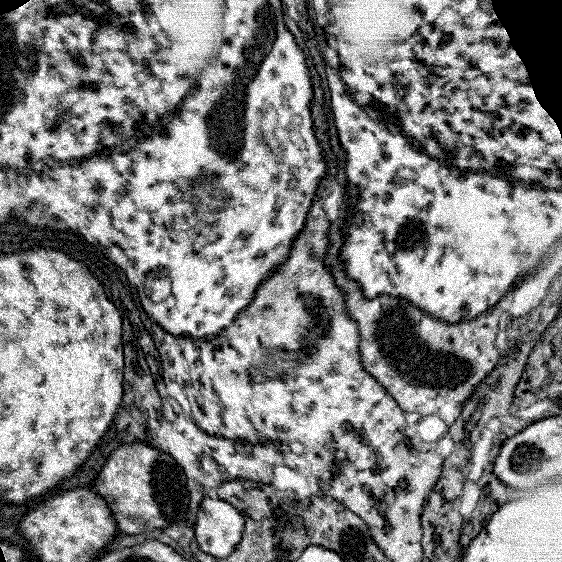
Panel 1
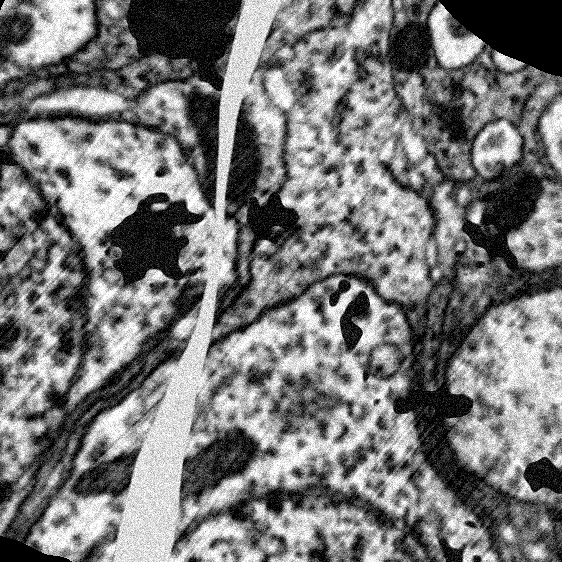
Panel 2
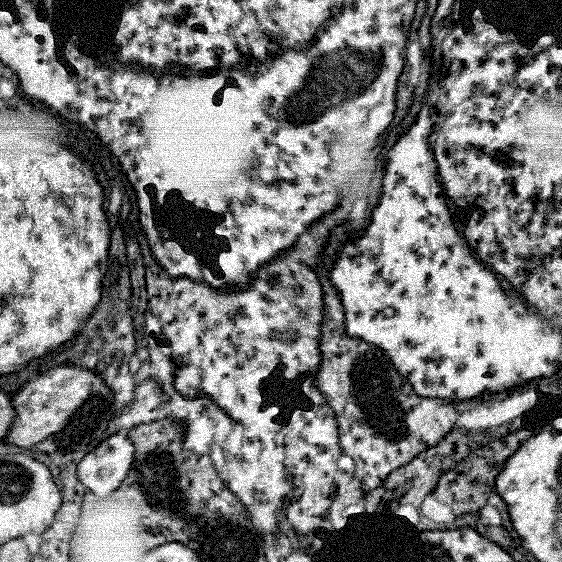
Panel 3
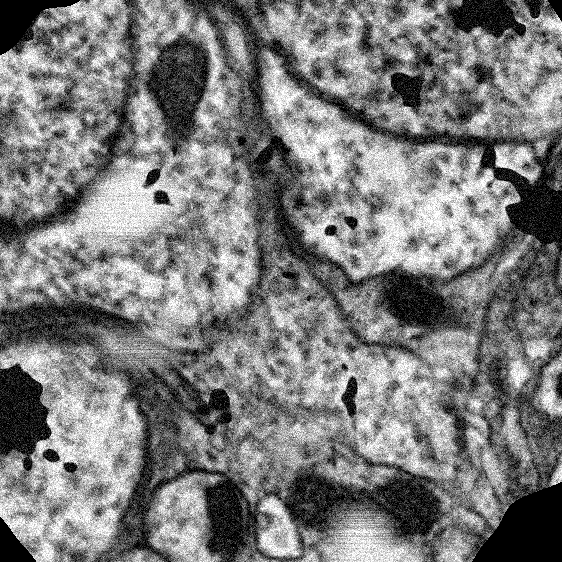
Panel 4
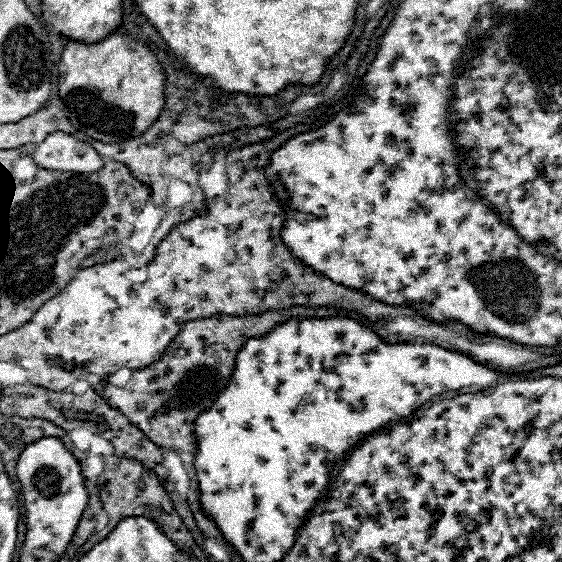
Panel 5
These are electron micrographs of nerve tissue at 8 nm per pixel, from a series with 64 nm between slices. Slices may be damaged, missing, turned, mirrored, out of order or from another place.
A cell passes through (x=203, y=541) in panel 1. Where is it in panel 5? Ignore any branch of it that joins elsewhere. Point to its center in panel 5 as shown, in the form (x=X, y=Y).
(x=61, y=152)

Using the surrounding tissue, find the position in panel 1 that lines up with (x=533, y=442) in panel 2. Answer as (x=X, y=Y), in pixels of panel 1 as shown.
(x=21, y=319)

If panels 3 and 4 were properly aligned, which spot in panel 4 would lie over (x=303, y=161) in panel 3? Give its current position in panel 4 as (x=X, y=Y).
(x=215, y=171)

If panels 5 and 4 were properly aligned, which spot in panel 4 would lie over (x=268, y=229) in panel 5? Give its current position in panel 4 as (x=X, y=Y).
(x=242, y=318)

